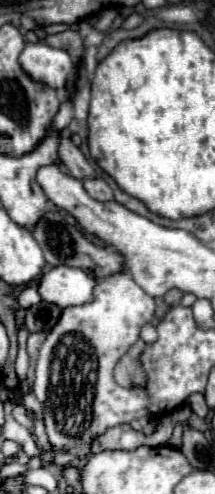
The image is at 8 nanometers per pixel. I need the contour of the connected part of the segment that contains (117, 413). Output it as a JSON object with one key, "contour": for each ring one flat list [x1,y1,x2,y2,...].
{"contour":[[112,276,104,278,94,286,94,296,84,306,64,308,58,322,48,332,44,344,40,346,36,380,32,394,42,404,42,418,48,434,48,442,56,452,70,452,80,460,90,454,90,444,98,434,104,434,108,428,118,424,130,424,132,420,142,420,148,416,148,394,140,390,126,390,114,380,116,362,128,352,132,344,138,342,142,326,154,320,156,302,136,286,132,276]]}

